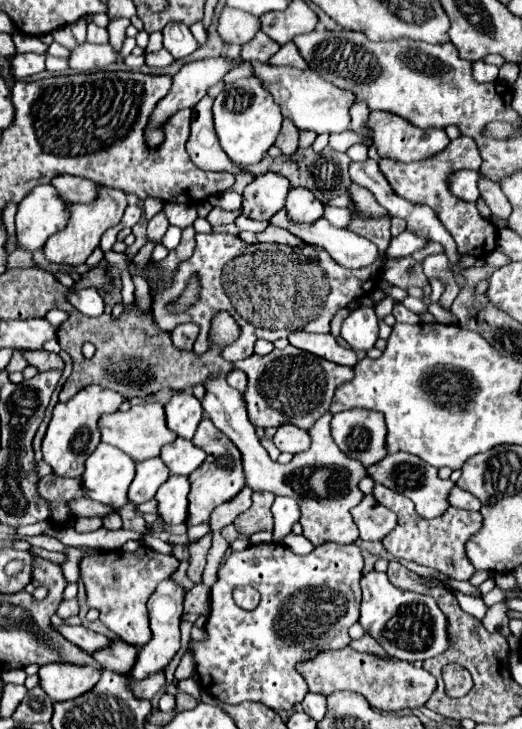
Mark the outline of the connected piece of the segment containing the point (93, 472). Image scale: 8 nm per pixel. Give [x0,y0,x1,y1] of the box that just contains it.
[82,442,134,510]

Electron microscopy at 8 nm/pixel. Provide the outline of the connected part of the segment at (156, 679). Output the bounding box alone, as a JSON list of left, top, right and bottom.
[130,672,166,700]

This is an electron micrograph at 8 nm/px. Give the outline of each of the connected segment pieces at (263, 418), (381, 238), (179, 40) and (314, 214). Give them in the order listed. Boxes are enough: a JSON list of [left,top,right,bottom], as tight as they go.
[[234,346,354,428],[348,210,392,252],[162,24,196,58],[286,188,324,224]]

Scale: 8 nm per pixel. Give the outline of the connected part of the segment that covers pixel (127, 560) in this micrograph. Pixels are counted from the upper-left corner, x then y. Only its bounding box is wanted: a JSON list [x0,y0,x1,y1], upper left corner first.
[80,546,180,646]

